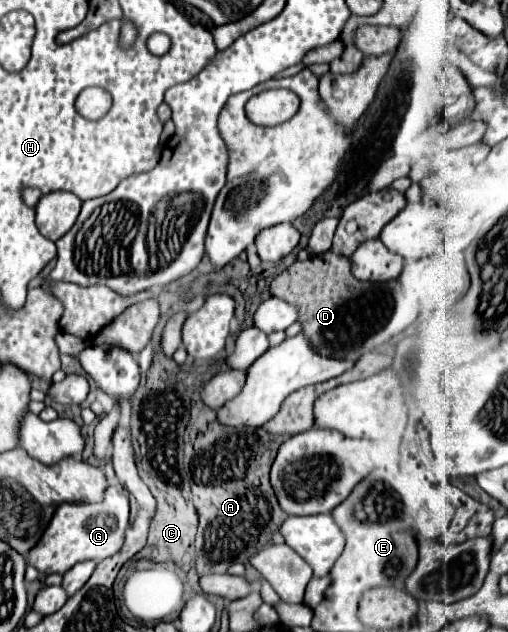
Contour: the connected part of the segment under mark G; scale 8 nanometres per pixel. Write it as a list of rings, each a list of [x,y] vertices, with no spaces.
[[[121,484],[109,486],[105,490],[105,498],[97,504],[61,504],[55,510],[55,516],[51,520],[51,524],[47,526],[43,540],[39,540],[39,544],[29,552],[29,564],[33,564],[39,572],[43,574],[65,574],[73,564],[81,562],[81,560],[103,560],[109,558],[113,554],[117,554],[123,546],[125,540],[125,528],[129,524],[129,496],[127,490]]]

